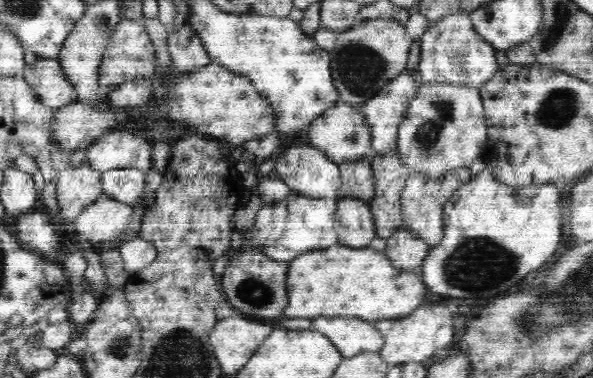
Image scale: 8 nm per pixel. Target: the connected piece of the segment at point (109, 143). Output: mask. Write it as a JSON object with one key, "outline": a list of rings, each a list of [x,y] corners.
{"outline":[[[124,130],[102,133],[86,148],[86,163],[101,173],[114,168],[153,168],[153,140]]]}

